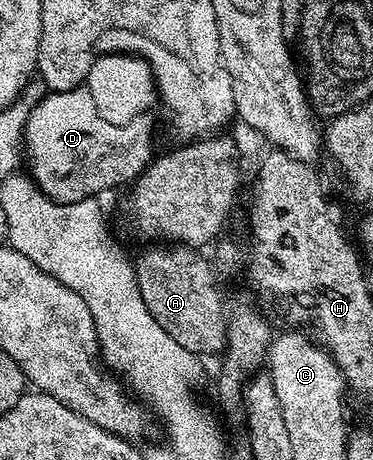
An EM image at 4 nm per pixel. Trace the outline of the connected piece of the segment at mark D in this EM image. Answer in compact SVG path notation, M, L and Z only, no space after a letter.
M86 85L77 86L74 90L44 93L31 108L23 132L22 153L25 155L25 166L31 169L31 181L38 186L41 193L57 202L95 198L101 195L99 193L102 190L111 190L114 186L126 187L134 183L153 161L151 145L155 142L155 122L151 118L152 115L146 113L118 126L101 120Z

